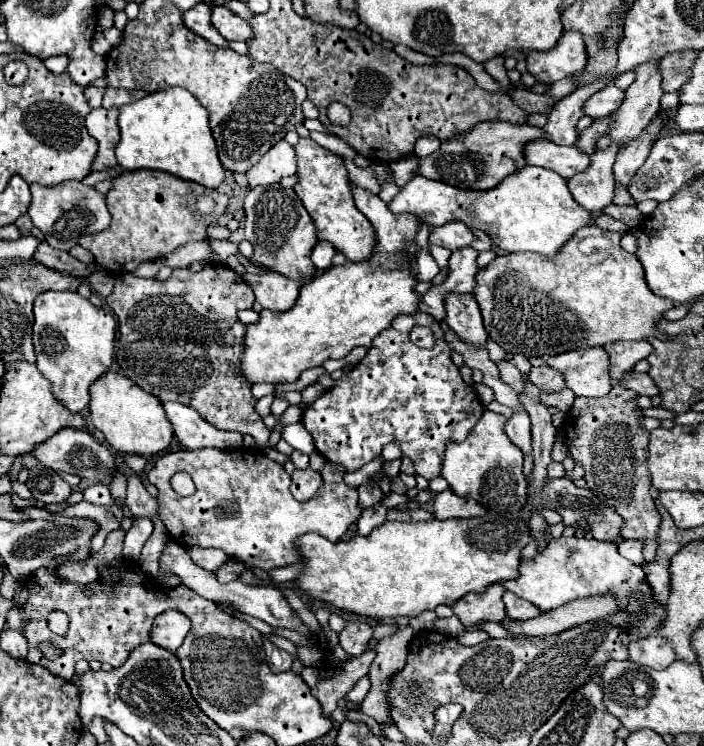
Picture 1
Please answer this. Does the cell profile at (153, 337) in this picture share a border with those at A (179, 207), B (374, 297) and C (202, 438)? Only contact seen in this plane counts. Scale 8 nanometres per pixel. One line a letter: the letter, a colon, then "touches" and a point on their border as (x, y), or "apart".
A: touches (124, 272)
B: touches (242, 356)
C: touches (202, 417)

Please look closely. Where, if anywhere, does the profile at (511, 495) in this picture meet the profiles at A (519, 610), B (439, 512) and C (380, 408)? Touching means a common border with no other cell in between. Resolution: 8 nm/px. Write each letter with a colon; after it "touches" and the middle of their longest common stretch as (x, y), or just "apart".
A: apart
B: touches (468, 497)
C: touches (459, 442)

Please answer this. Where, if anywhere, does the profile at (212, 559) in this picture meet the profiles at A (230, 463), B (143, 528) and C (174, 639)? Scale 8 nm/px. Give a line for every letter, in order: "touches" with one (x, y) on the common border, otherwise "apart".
A: touches (210, 548)
B: apart
C: apart

